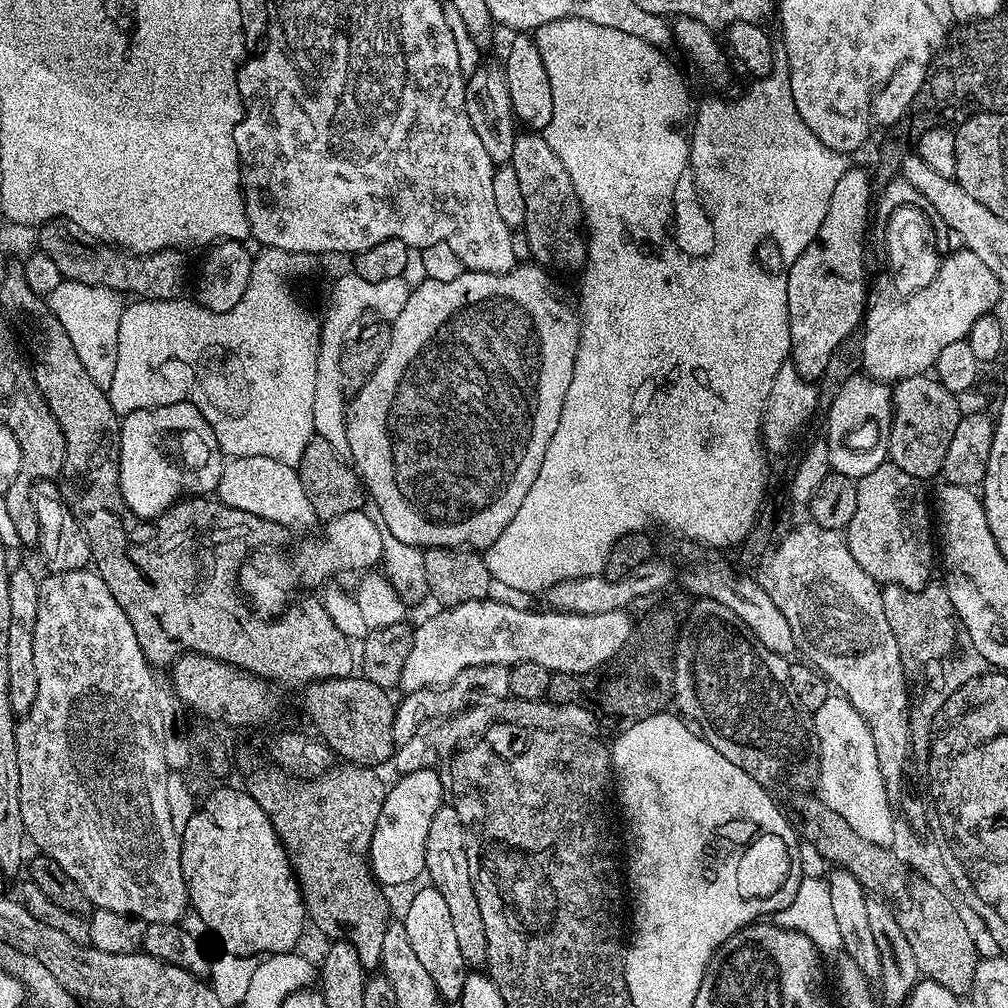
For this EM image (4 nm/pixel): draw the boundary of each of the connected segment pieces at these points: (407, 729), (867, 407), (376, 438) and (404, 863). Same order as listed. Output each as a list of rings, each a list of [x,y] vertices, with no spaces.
[[[491,664],[490,666],[478,666],[477,668],[467,668],[466,670],[462,670],[462,674],[458,674],[458,678],[454,678],[448,684],[443,685],[443,687],[439,688],[420,688],[417,692],[409,692],[403,698],[404,701],[399,701],[398,707],[396,709],[396,717],[394,718],[394,742],[397,746],[405,744],[406,742],[410,742],[410,738],[413,736],[414,733],[421,731],[429,722],[435,721],[437,718],[447,718],[450,716],[456,715],[457,712],[460,711],[461,708],[465,707],[466,702],[471,701],[473,698],[479,697],[483,694],[485,697],[488,698],[495,698],[498,696],[506,696],[510,693],[510,674],[508,673],[509,665],[507,664]]]
[[[867,374],[852,376],[836,392],[832,405],[828,408],[828,462],[831,471],[849,476],[851,480],[870,474],[870,470],[878,470],[888,460],[888,441],[885,439],[892,425],[892,388],[885,381],[873,380]]]
[[[520,262],[509,272],[503,272],[497,276],[489,272],[469,272],[466,270],[461,276],[452,279],[450,282],[434,282],[426,279],[419,286],[409,291],[402,314],[398,314],[398,318],[391,321],[392,337],[390,338],[390,346],[386,346],[386,354],[382,358],[382,362],[378,362],[374,374],[370,374],[366,386],[358,389],[348,400],[346,438],[350,438],[351,463],[360,477],[371,503],[376,504],[380,511],[379,523],[382,525],[383,531],[394,534],[394,538],[398,538],[398,542],[421,550],[430,548],[487,550],[496,541],[498,534],[502,534],[502,530],[506,530],[506,526],[510,526],[514,514],[518,514],[518,506],[522,506],[522,501],[526,498],[527,492],[530,491],[530,486],[534,486],[534,478],[538,478],[538,470],[542,470],[542,458],[546,458],[546,446],[550,442],[550,438],[554,438],[554,430],[558,430],[558,418],[562,418],[562,402],[566,402],[566,390],[570,390],[570,378],[574,378],[574,358],[578,354],[578,342],[580,341],[580,317],[577,309],[573,305],[571,308],[560,297],[555,282],[547,275],[551,276],[541,265],[535,262]]]
[[[431,767],[403,773],[398,778],[400,780],[385,793],[369,848],[373,876],[385,887],[410,884],[425,873],[426,837],[431,819],[444,806],[443,798],[446,798],[445,783],[443,786],[436,771]]]

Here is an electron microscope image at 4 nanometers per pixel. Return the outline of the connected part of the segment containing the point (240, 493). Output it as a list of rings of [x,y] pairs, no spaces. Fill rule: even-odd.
[[[231,457],[224,465],[216,494],[221,503],[232,509],[244,510],[256,517],[266,518],[272,524],[282,525],[292,532],[304,532],[318,524],[314,508],[302,487],[299,471],[278,459]]]

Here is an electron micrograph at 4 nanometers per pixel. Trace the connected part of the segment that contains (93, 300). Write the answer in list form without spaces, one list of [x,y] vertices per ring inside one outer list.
[[[61,282],[58,290],[48,293],[46,299],[48,309],[56,315],[58,322],[62,322],[62,330],[66,330],[66,338],[70,338],[82,366],[86,366],[86,374],[90,374],[99,388],[107,390],[110,382],[114,382],[114,362],[118,358],[118,322],[122,322],[125,297],[109,288]]]

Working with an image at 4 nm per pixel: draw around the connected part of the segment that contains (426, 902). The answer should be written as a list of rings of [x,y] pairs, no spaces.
[[[426,884],[413,896],[402,919],[406,926],[406,935],[410,939],[410,946],[422,961],[423,968],[430,973],[430,978],[434,978],[434,986],[440,991],[441,997],[445,1001],[459,1001],[466,975],[466,965],[462,958],[462,950],[459,949],[454,926],[451,925],[446,898],[442,897],[437,888]]]

